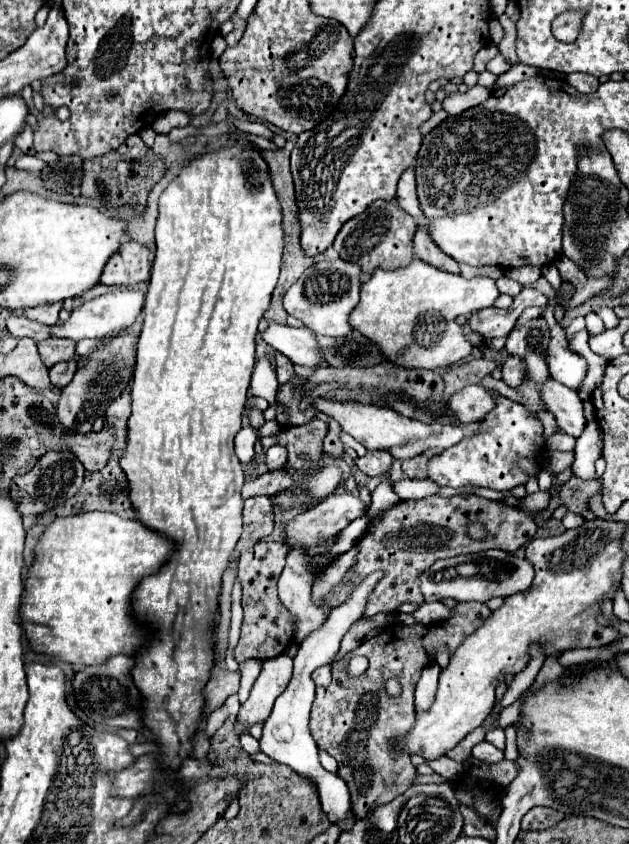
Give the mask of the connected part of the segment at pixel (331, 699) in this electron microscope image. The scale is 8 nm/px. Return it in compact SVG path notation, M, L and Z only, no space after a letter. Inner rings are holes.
M460 603L454 611L456 615L440 625L388 625L380 635L364 641L352 651L352 655L368 657L368 669L360 677L348 675L348 661L352 655L346 655L342 661L332 665L332 683L326 689L316 689L310 713L310 731L316 745L338 761L336 773L350 789L352 811L358 819L376 807L390 803L412 785L416 769L412 767L410 757L394 755L388 747L388 739L408 733L414 725L414 687L420 679L422 667L426 661L436 659L438 645L448 645L452 653L492 613L484 603ZM390 677L398 677L402 685L402 693L396 697L390 697L384 687Z

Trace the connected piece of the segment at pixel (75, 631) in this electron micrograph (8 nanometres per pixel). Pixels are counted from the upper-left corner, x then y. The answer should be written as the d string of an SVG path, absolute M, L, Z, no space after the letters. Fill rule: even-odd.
M90 511L54 519L34 547L34 561L28 567L22 593L20 625L32 651L72 665L98 665L118 653L132 657L144 645L148 631L132 617L130 595L144 575L152 575L162 567L170 553L172 541L164 535L150 531L140 521L122 519L114 513Z

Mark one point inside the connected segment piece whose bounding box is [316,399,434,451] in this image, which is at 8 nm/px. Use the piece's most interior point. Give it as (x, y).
(378, 429)

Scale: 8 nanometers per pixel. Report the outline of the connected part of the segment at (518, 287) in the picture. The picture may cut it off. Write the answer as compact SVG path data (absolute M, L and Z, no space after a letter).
M502 275L502 277L496 281L496 285L498 285L498 289L500 289L500 294L510 295L512 297L515 297L522 291L522 285L506 277L506 275Z

